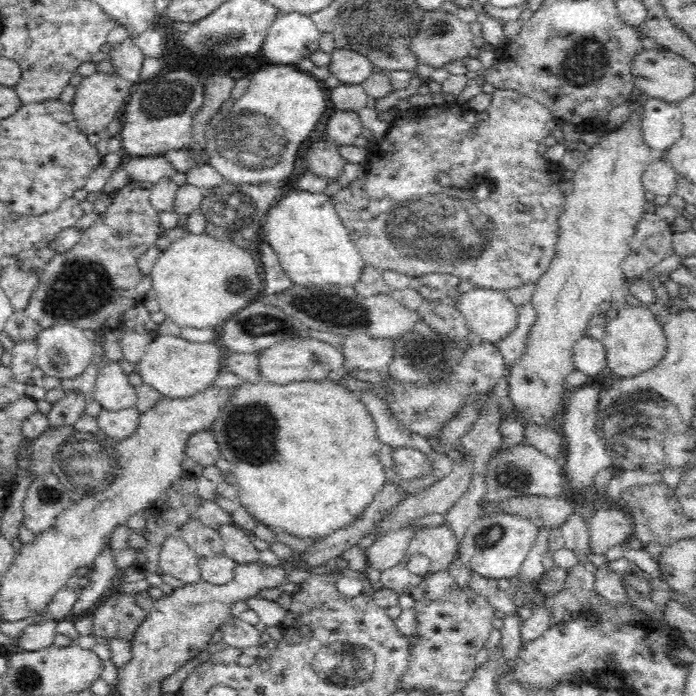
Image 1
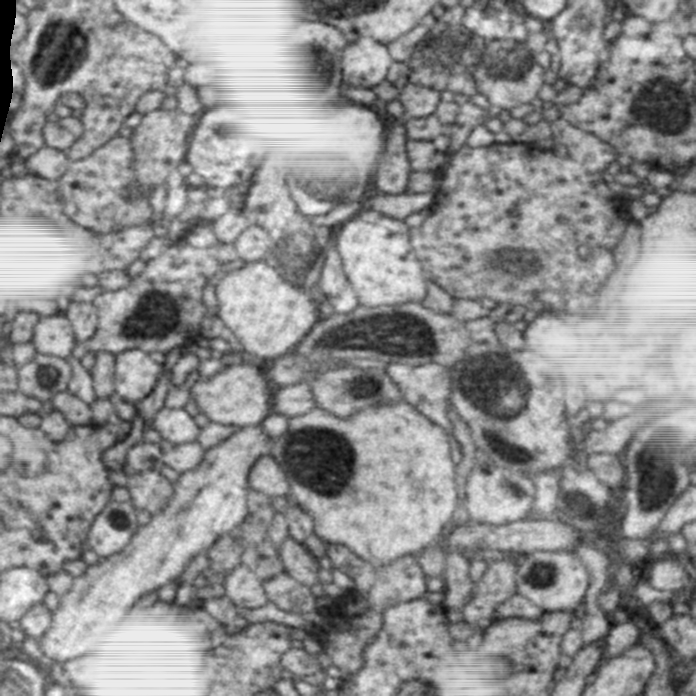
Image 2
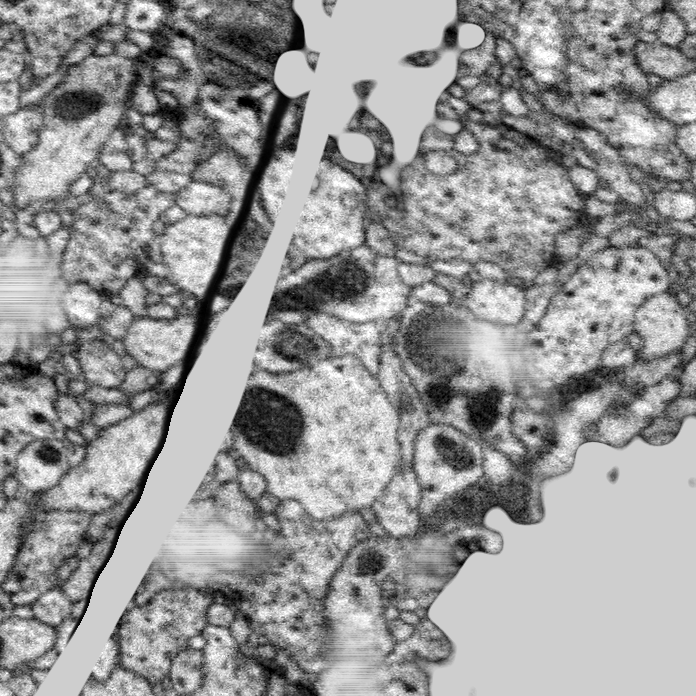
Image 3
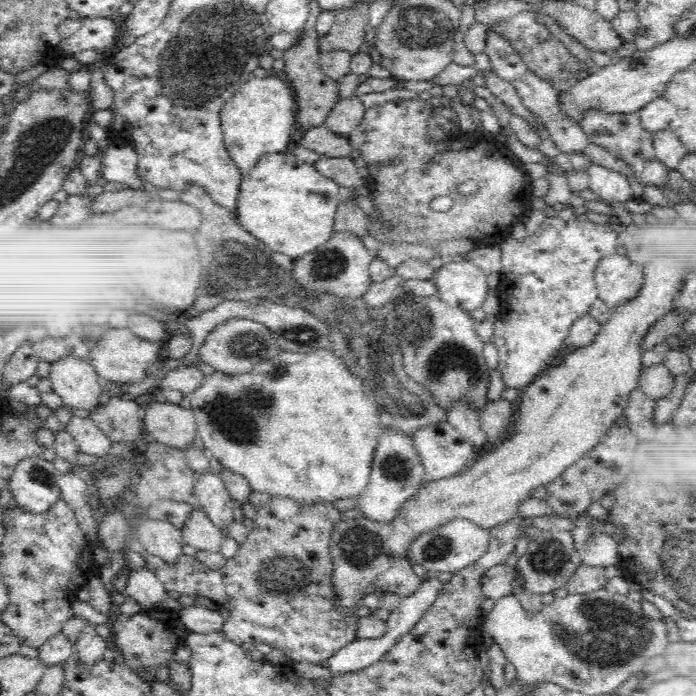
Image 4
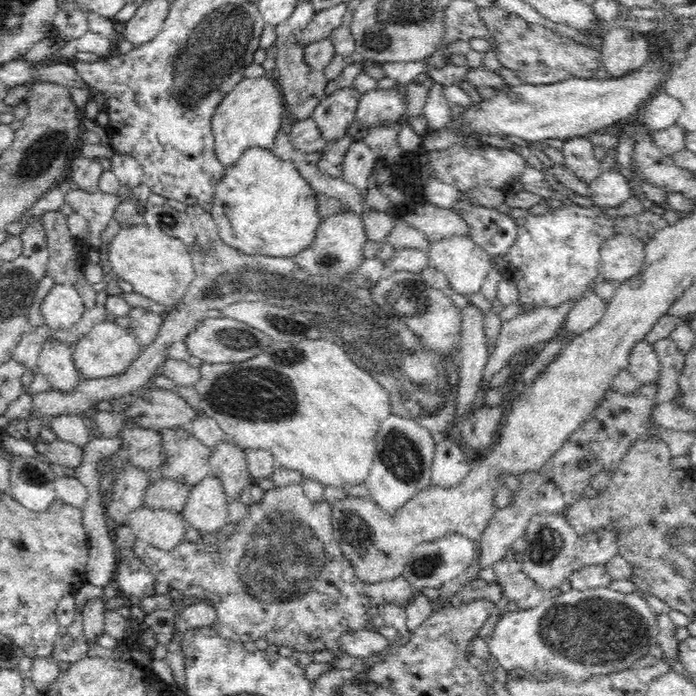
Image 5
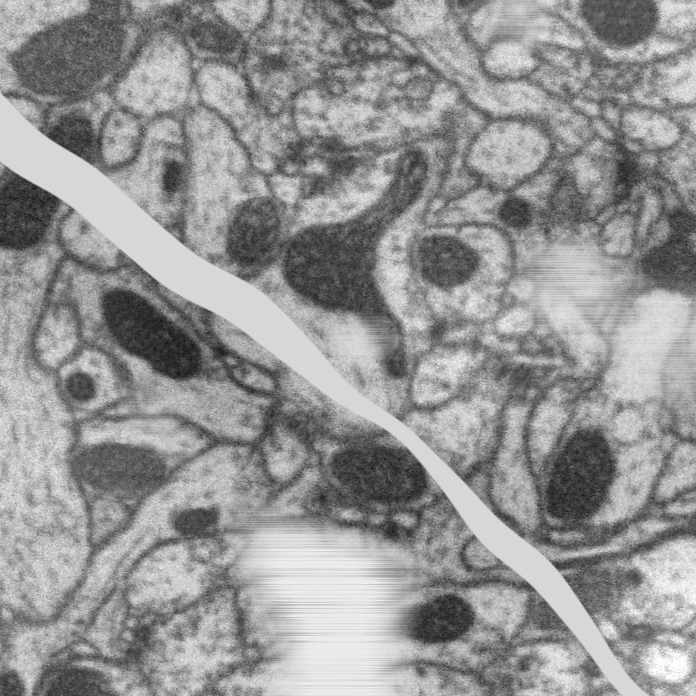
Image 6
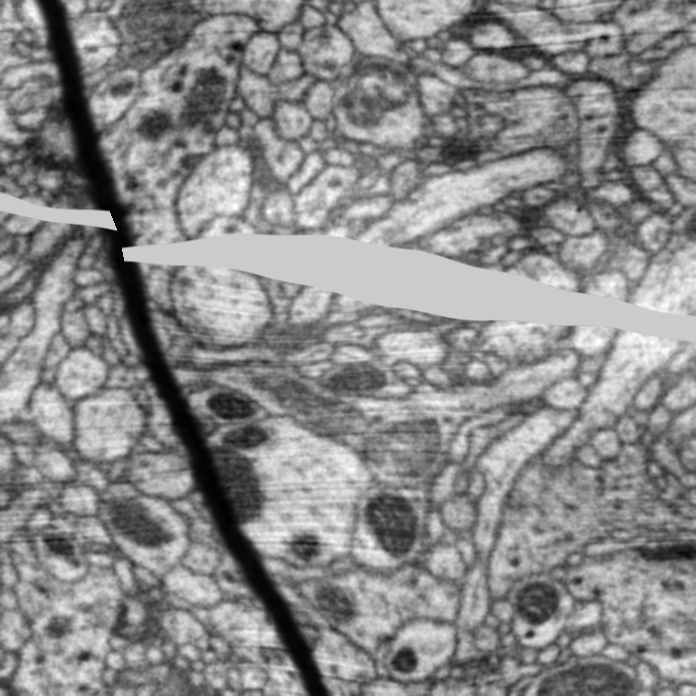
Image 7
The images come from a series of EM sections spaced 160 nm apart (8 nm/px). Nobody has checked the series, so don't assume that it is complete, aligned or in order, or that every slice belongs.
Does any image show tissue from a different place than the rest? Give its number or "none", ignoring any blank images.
6

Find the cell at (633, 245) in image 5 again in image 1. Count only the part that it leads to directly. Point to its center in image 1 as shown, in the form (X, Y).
(636, 341)

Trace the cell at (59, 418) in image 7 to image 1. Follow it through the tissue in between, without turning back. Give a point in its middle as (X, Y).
(113, 392)

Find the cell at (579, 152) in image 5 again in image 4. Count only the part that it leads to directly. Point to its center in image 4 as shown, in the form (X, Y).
(539, 97)

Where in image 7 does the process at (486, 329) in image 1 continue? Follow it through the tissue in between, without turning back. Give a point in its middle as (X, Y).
(423, 349)

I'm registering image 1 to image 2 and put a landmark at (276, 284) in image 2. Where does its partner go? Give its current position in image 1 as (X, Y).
(203, 251)

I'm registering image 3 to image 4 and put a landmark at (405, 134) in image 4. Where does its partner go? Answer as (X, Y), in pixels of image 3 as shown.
(434, 135)

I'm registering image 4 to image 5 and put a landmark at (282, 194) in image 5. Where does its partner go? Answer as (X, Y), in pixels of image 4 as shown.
(291, 186)

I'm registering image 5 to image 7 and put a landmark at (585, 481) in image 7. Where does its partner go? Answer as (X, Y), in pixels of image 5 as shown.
(606, 393)

